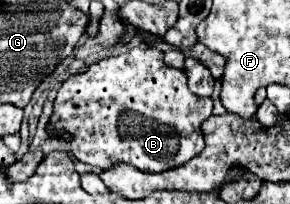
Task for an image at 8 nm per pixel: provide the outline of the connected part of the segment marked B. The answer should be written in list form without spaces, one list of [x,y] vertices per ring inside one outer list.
[[[131,48],[121,52],[119,56],[99,60],[91,64],[85,72],[69,76],[57,92],[53,116],[49,122],[49,132],[53,140],[65,142],[59,136],[59,130],[65,128],[73,134],[69,142],[71,154],[97,168],[107,170],[117,164],[131,164],[141,172],[165,172],[189,162],[193,156],[201,152],[203,130],[201,122],[211,116],[213,100],[195,96],[187,88],[187,76],[183,70],[175,70],[163,64],[163,52],[157,48]]]

